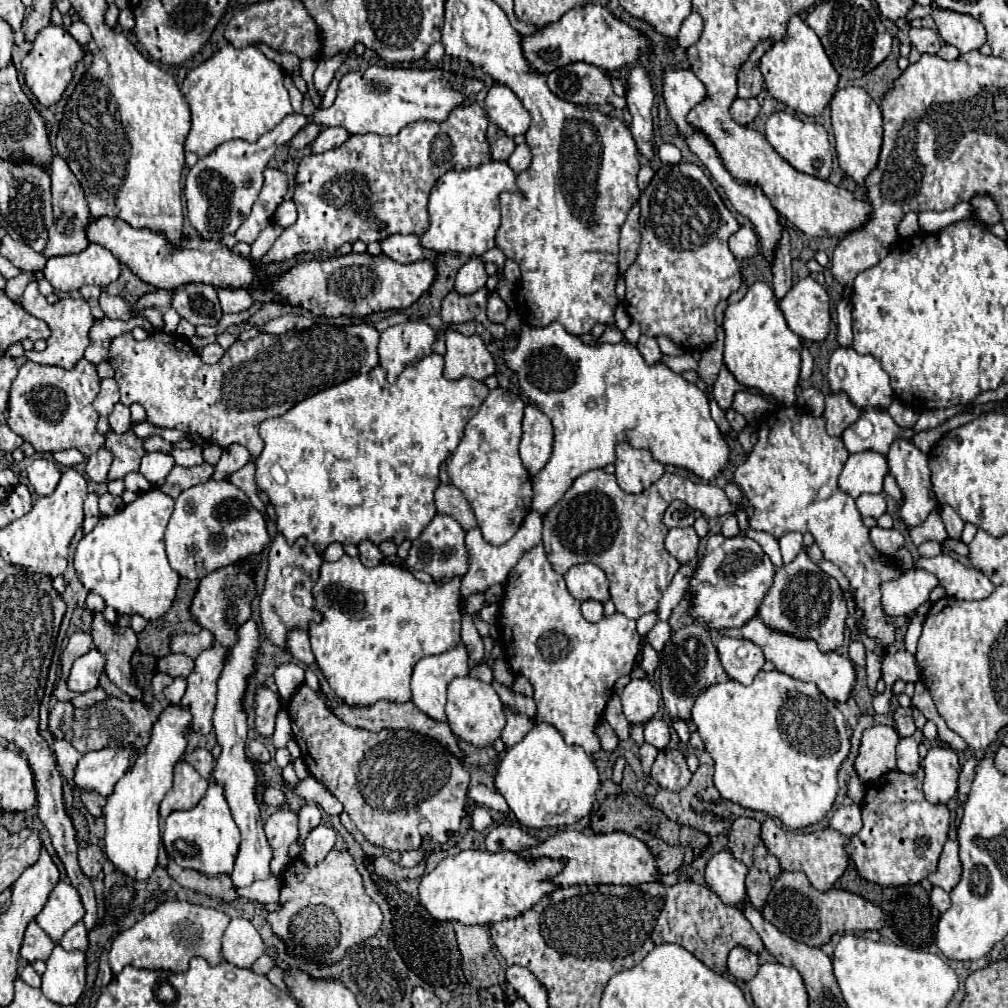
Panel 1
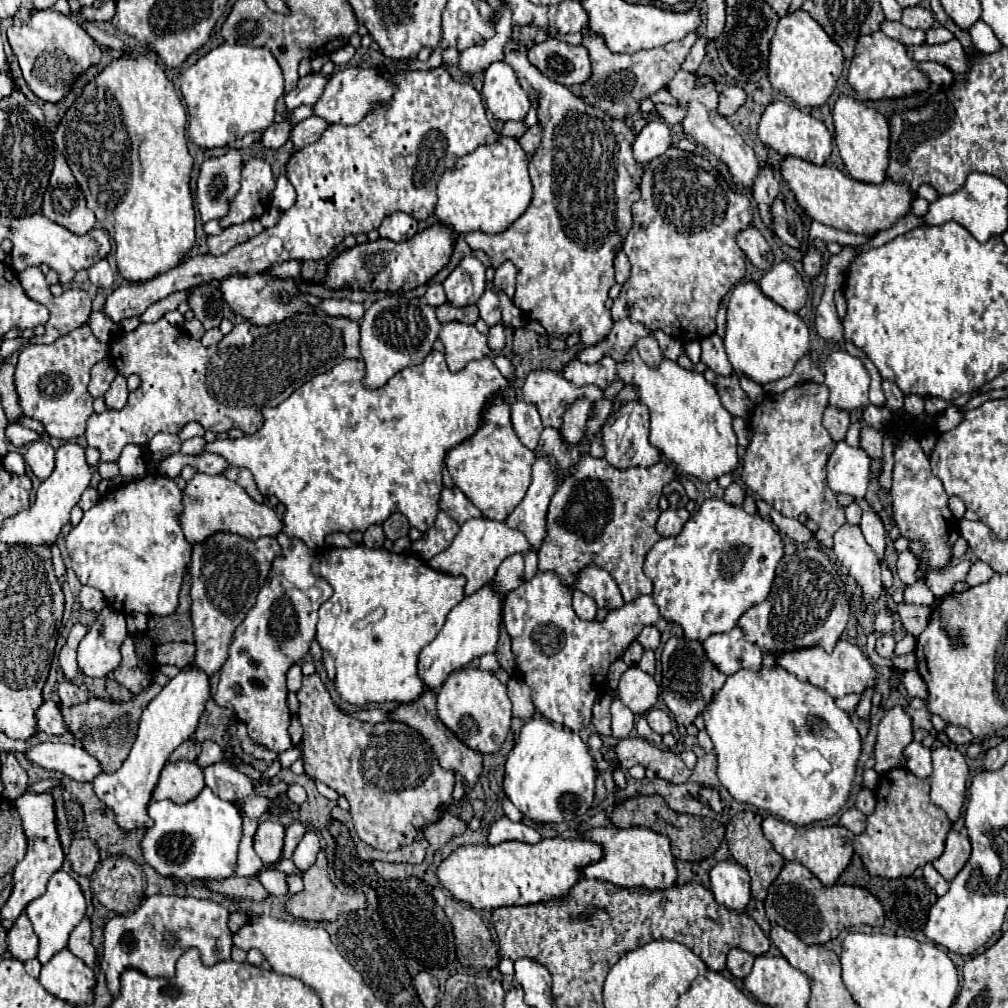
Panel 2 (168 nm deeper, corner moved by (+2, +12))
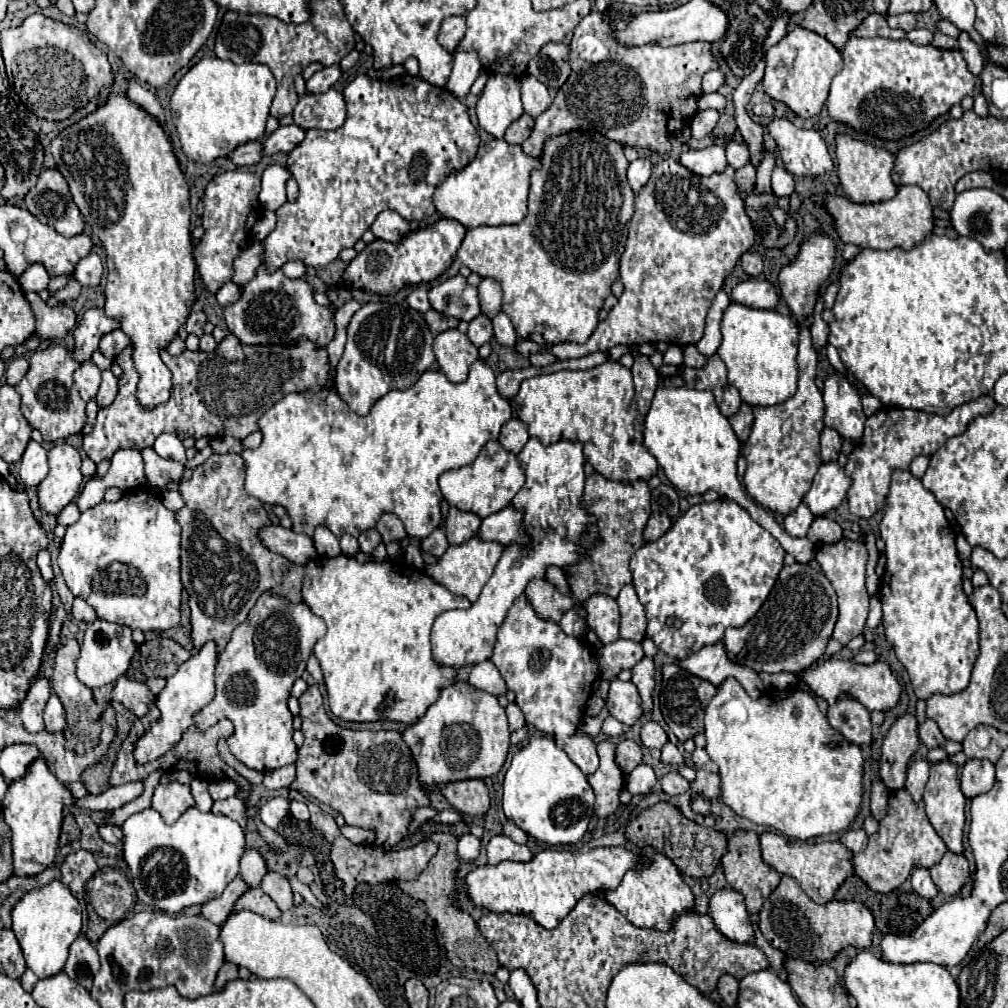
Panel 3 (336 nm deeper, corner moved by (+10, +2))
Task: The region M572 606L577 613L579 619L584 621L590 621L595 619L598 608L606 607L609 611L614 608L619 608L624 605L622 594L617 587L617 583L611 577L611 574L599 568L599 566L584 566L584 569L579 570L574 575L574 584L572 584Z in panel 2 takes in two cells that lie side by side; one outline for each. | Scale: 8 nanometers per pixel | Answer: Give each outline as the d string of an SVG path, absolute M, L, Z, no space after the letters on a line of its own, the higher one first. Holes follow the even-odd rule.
M584 566L584 569L579 570L574 575L574 584L572 584L572 589L579 590L584 592L587 596L593 598L593 600L597 603L598 608L606 607L609 611L614 610L614 608L619 608L624 605L624 601L622 598L622 594L617 587L617 583L611 577L611 574L604 570L603 568L599 568L599 566Z
M574 590L572 595L572 606L579 619L590 621L595 619L598 607L593 598L587 596L584 592Z

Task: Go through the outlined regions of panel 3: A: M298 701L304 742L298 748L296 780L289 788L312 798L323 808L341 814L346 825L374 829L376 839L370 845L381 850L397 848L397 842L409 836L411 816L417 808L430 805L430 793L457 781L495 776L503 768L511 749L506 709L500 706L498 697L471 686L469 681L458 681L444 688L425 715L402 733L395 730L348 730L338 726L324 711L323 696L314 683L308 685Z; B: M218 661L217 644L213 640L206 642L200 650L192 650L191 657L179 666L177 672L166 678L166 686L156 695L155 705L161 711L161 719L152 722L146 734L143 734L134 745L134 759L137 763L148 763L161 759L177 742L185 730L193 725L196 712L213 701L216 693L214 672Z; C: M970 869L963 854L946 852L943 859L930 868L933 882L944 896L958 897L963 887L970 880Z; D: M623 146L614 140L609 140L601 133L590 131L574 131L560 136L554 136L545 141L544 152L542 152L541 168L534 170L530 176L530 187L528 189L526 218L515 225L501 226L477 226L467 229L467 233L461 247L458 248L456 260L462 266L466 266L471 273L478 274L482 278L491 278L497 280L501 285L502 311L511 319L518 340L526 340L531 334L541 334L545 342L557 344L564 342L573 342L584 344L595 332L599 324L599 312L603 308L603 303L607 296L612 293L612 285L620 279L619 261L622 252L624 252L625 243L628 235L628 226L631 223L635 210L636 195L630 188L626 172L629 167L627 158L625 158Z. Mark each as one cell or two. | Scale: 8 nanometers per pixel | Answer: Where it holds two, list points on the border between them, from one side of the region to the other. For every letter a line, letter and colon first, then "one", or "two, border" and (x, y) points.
A: two, border (402, 733), (402, 739), (408, 747), (416, 766), (417, 779), (429, 793)
B: one
C: one
D: one

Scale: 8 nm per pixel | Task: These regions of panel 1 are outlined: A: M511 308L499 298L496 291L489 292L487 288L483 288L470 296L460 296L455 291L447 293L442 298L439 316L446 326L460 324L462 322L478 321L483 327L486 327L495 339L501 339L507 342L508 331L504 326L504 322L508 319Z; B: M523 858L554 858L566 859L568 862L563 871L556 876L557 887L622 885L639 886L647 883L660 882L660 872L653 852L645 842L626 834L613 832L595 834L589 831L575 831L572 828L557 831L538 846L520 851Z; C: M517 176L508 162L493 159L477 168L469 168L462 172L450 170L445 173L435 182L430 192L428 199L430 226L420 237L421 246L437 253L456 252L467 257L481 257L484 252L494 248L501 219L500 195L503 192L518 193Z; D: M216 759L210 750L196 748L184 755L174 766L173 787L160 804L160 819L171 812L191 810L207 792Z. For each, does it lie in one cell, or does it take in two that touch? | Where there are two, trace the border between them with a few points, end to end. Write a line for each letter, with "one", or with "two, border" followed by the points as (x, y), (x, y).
A: two, border (489, 292), (485, 307), (486, 317), (492, 323), (502, 323)
B: one
C: one
D: two, border (183, 757), (201, 776), (209, 780)

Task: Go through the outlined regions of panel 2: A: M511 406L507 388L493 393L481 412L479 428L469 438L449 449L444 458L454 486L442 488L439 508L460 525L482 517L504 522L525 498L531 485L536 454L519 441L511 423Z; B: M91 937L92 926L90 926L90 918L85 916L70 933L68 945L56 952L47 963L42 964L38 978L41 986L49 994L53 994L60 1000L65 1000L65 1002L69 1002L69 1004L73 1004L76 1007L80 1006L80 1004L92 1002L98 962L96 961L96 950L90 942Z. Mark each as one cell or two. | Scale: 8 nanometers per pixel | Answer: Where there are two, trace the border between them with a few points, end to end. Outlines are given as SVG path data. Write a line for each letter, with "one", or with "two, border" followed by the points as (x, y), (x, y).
A: two, border (454, 484), (479, 510), (482, 516)
B: two, border (65, 947), (68, 947), (95, 970)

